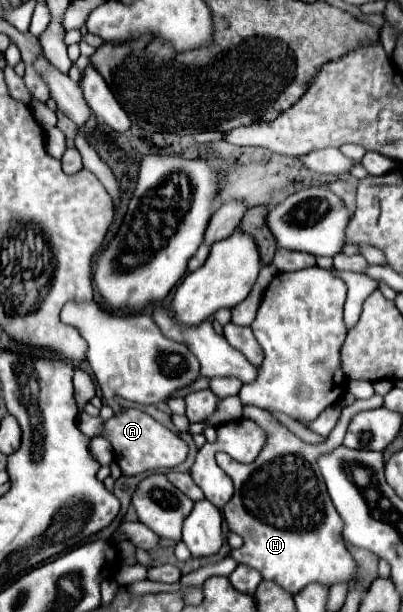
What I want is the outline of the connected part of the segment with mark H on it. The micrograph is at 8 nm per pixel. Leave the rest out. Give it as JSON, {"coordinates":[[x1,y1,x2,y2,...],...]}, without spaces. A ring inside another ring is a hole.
{"coordinates":[[380,395,370,399,356,399,350,407,342,409,336,427,328,439,318,445,300,441,268,411,254,405,244,407,244,417,256,421,268,433,268,443,258,459,250,465,236,463,228,455,216,455,218,465,230,475,236,487,234,497,224,507,228,527,244,539,242,547,230,551,230,557,236,563,254,567,260,571,262,579,278,583,292,595,304,589,308,583,334,585,340,581,350,583,356,579,356,563,342,539,344,521,340,519,326,491,318,467,318,457,322,453,330,453,334,449,332,445,342,445,348,423,356,413,364,409,376,409,380,405]]}

